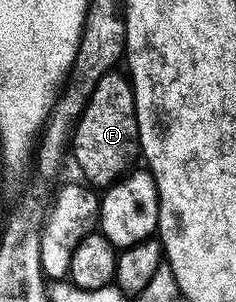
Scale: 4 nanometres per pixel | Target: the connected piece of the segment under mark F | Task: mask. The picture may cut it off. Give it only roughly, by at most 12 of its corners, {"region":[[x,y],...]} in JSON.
{"region":[[96,83],[72,134],[85,180],[109,187],[139,160],[134,87]]}

